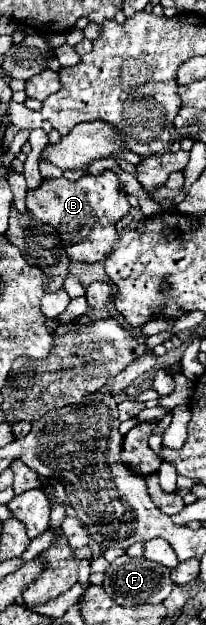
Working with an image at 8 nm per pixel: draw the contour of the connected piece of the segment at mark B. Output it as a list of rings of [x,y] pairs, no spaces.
[[[105,170],[99,176],[83,176],[79,180],[55,178],[45,180],[37,190],[31,190],[25,198],[27,210],[41,222],[51,224],[65,246],[71,260],[77,262],[101,262],[105,260],[117,242],[117,222],[129,214],[129,194],[121,188],[119,176],[113,170]]]

